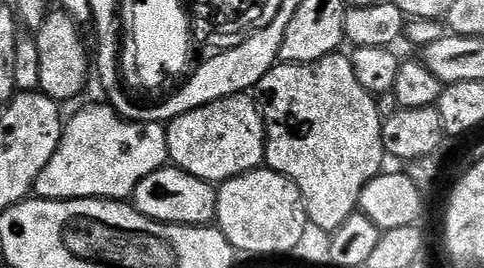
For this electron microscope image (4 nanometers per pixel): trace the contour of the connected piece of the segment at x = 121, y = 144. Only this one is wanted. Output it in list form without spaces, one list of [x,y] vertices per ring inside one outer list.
[[[108,103],[90,105],[74,118],[65,122],[62,138],[56,147],[56,155],[48,159],[48,167],[40,171],[34,184],[34,193],[43,201],[72,201],[75,197],[99,199],[126,199],[134,188],[152,171],[167,168],[170,161],[166,125],[161,121],[130,121],[122,117]]]

